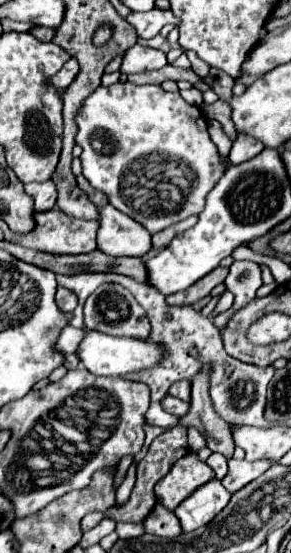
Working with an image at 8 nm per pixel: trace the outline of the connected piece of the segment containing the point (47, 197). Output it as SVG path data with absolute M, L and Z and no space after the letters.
M53 180L47 182L31 182L25 184L25 192L29 196L33 196L35 200L35 210L43 212L43 210L51 210L57 202L57 188L53 184Z

